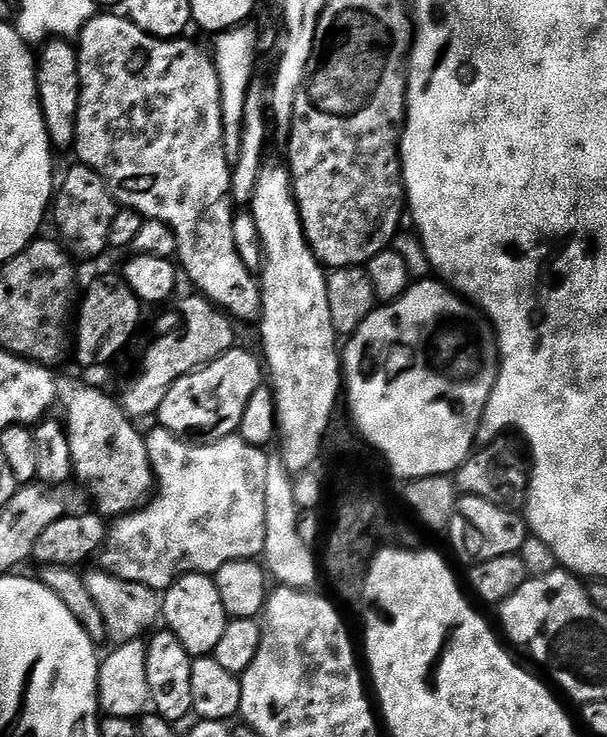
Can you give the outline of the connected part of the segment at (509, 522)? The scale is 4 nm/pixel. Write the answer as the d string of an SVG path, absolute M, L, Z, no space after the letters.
M461 495L456 502L456 509L450 518L446 536L452 539L452 548L471 566L478 562L487 562L490 558L498 558L502 554L520 553L522 542L530 535L527 519L519 516L519 511L503 508L494 502L486 502L482 498Z

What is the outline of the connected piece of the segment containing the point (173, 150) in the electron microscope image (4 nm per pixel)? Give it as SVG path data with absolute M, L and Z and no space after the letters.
M97 14L86 22L78 37L78 55L80 58L80 101L78 102L78 118L76 119L76 142L74 145L75 159L94 170L108 183L108 189L116 199L117 205L133 208L145 220L157 220L167 224L176 233L176 256L179 267L188 275L195 291L213 304L222 312L227 312L233 321L259 321L262 310L262 294L260 293L259 279L238 258L238 246L234 246L234 201L232 194L232 169L226 150L224 149L224 135L222 134L222 90L216 69L215 59L208 56L189 38L174 40L159 40L157 36L146 34L139 26L128 19L127 15Z

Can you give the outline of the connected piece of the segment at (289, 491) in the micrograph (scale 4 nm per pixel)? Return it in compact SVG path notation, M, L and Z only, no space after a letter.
M269 455L266 466L266 542L262 553L262 563L271 579L285 588L313 587L318 576L318 556L298 534L298 524L302 510L294 498L294 476L279 455Z

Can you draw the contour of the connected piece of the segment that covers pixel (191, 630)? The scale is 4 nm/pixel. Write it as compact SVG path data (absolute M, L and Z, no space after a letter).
M195 572L176 581L162 596L162 620L167 631L172 632L182 646L194 658L210 656L222 639L230 617L226 614L226 606L222 606L222 598L218 595L218 586L211 575Z

